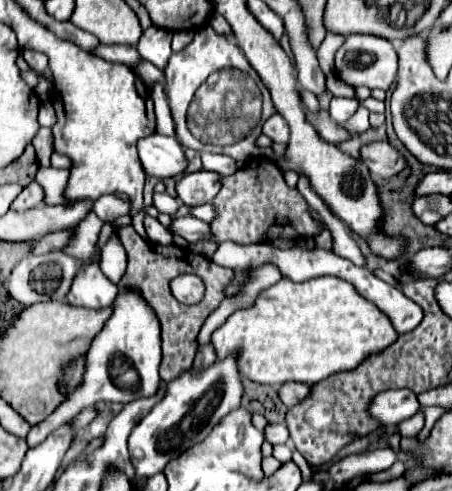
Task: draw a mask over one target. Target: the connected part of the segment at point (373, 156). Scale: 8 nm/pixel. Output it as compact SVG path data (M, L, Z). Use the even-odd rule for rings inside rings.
M371 142L361 146L359 160L369 168L373 176L389 178L405 168L403 156L387 142Z

